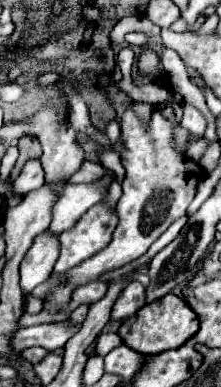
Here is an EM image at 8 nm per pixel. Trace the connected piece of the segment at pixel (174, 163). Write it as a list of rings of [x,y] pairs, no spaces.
[[[128,109],[122,117],[122,137],[124,137],[124,151],[120,153],[122,165],[126,169],[126,177],[122,181],[122,197],[116,203],[116,215],[118,215],[118,227],[114,231],[114,237],[110,245],[90,259],[78,263],[78,267],[72,267],[70,271],[60,273],[58,277],[50,277],[42,287],[36,287],[32,291],[32,297],[46,299],[50,291],[56,287],[56,283],[68,283],[72,287],[82,287],[86,283],[92,283],[98,279],[98,275],[104,275],[106,271],[124,267],[138,257],[142,257],[148,247],[168,229],[172,221],[182,217],[192,203],[196,195],[198,181],[202,177],[202,169],[198,163],[190,161],[188,157],[180,155],[180,149],[172,143],[172,129],[174,123],[170,123],[160,111],[154,111],[148,129],[136,119],[132,109]]]

